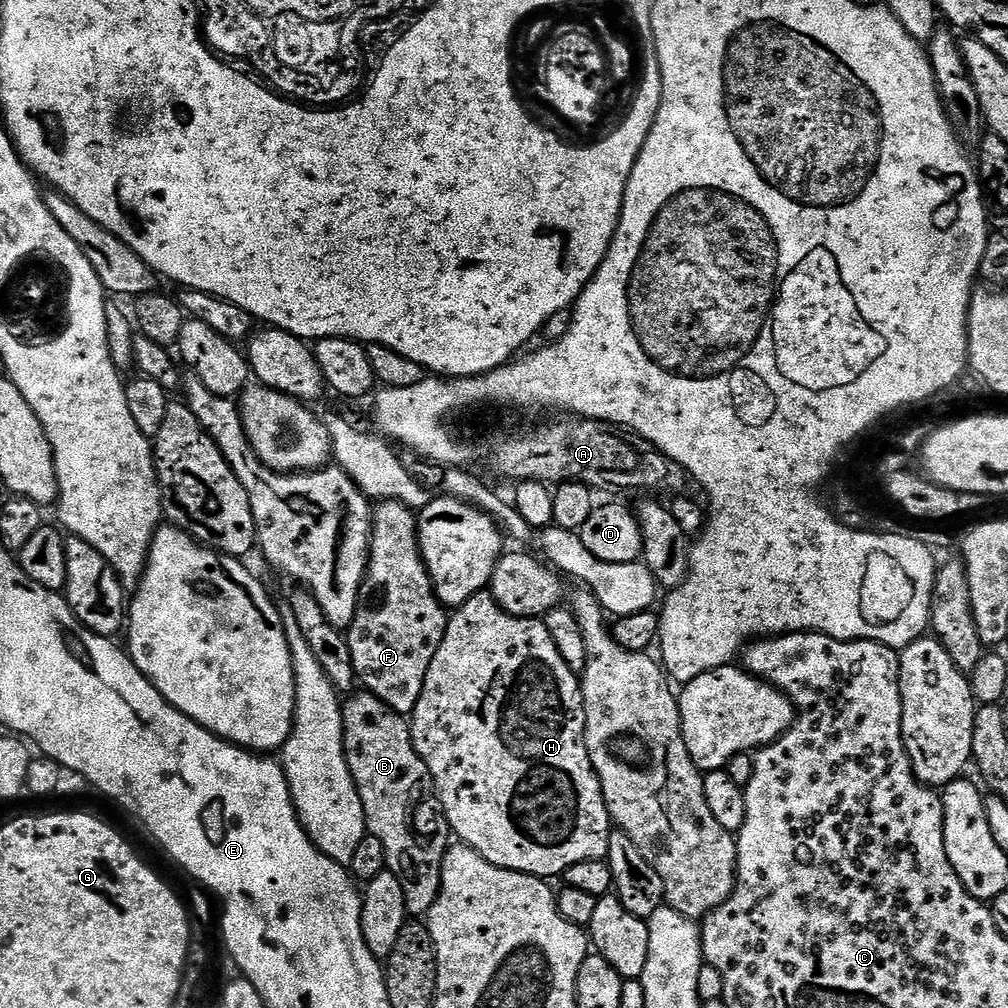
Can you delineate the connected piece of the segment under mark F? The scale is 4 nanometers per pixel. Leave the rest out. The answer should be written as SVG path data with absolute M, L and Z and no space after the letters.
M380 500L375 505L372 513L372 540L368 544L368 573L360 587L354 622L350 622L346 630L357 681L405 718L411 717L414 706L418 706L418 698L426 682L426 670L430 670L430 662L434 662L434 654L446 634L449 618L449 613L432 589L432 579L420 553L417 519L413 509L397 500Z

